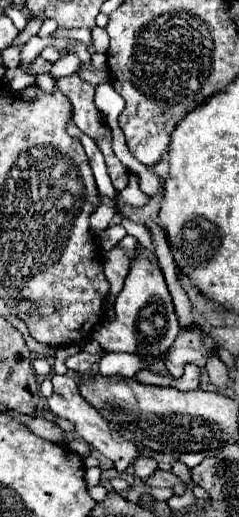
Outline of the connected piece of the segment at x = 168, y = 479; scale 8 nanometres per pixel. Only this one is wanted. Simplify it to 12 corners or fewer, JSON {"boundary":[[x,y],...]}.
{"boundary":[[154,471],[144,483],[148,487],[172,487],[174,473]]}

